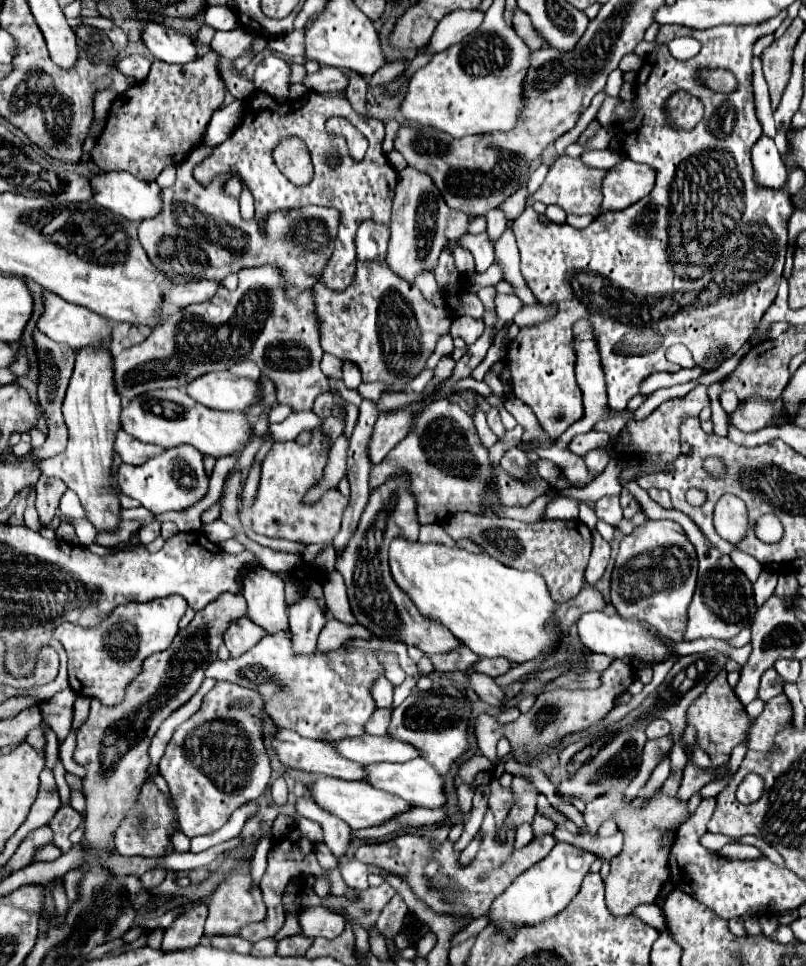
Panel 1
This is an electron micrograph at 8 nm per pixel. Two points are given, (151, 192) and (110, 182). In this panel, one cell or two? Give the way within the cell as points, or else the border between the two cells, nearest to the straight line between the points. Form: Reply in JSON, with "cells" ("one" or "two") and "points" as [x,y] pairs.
{"cells":"one","points":[[131,194]]}

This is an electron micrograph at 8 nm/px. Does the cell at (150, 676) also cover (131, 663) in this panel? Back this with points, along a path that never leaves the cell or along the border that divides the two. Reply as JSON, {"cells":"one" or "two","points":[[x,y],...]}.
{"cells":"two","points":[[120,704],[126,699],[126,690],[130,687],[130,684],[140,675],[144,660],[147,660],[155,653],[165,651],[172,643]]}

